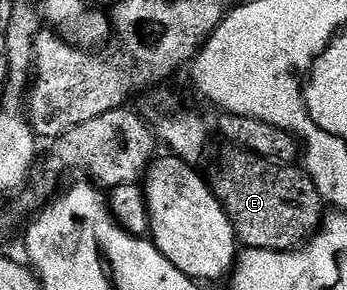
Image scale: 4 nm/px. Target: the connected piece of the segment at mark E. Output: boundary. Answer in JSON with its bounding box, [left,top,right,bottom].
[210,149,326,251]

